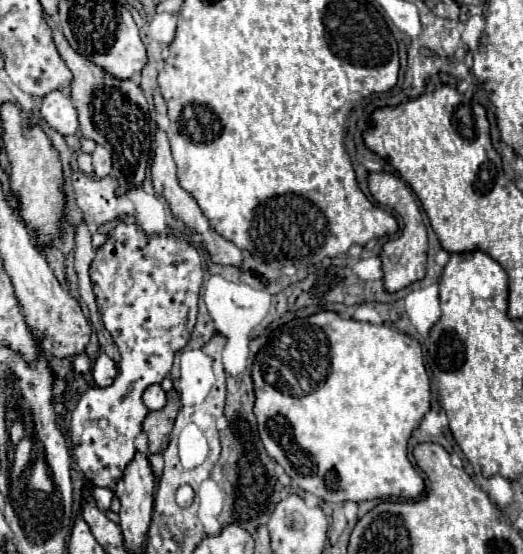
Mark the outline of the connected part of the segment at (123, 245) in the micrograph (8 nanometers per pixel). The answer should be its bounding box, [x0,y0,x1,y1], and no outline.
[70,222,202,490]

